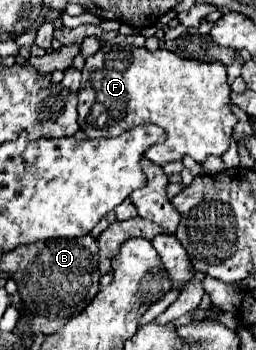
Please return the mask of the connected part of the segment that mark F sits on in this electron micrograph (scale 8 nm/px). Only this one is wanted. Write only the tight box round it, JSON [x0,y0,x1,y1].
[79,44,239,164]

